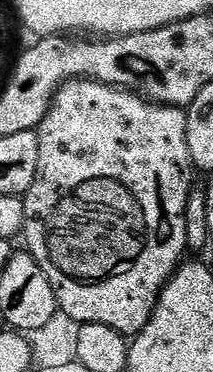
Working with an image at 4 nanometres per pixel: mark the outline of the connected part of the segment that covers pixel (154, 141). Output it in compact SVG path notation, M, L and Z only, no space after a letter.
M71 79L58 89L50 103L44 121L36 128L40 141L40 165L36 165L36 181L26 190L26 239L25 250L44 269L51 282L58 302L58 310L72 317L79 324L95 323L108 325L108 329L116 329L122 335L133 337L139 335L148 325L154 312L154 306L166 283L178 270L187 254L186 245L186 210L188 197L192 190L190 171L192 164L188 153L188 137L186 136L186 111L181 107L165 107L162 103L152 103L143 99L133 91L123 91L120 87L110 87L106 83L97 83L95 79Z

